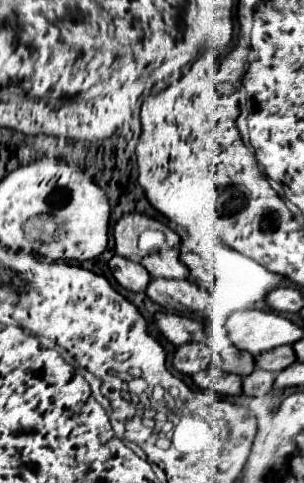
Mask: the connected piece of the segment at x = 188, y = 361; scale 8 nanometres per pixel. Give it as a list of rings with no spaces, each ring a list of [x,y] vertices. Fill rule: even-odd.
[[[188,343],[184,347],[178,347],[178,351],[174,353],[172,365],[180,371],[180,373],[188,373],[194,375],[198,371],[208,369],[210,365],[210,351],[204,343]]]

